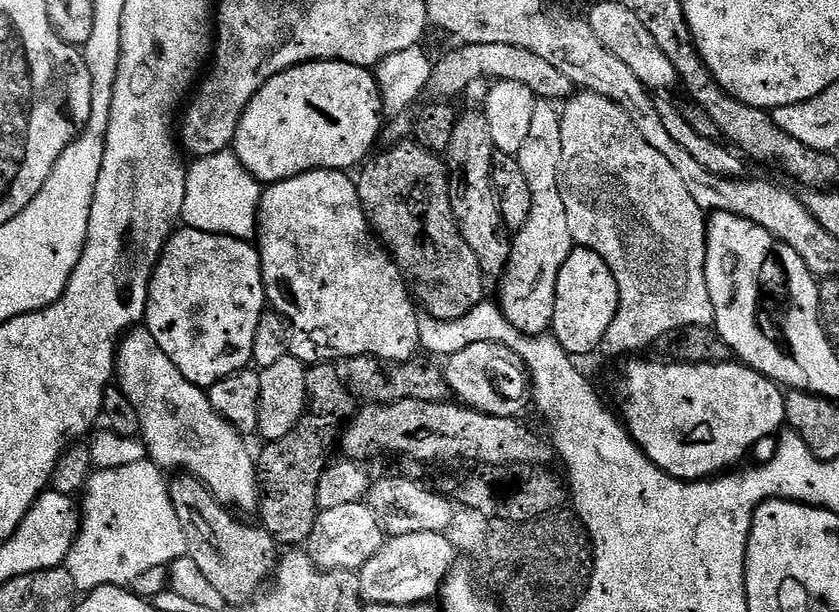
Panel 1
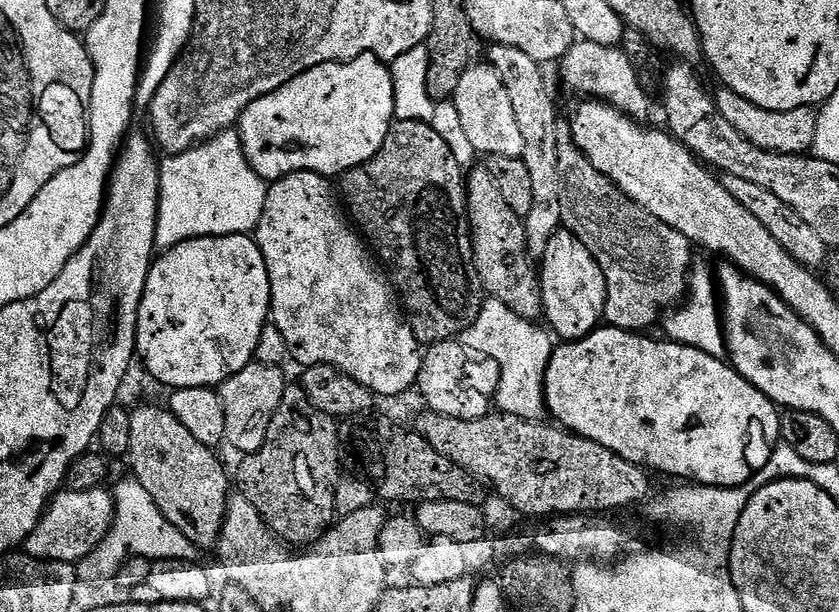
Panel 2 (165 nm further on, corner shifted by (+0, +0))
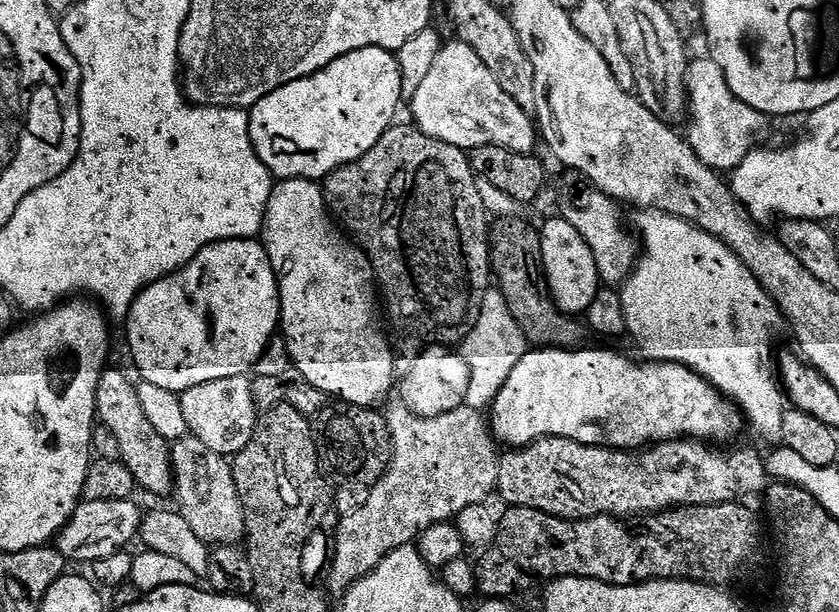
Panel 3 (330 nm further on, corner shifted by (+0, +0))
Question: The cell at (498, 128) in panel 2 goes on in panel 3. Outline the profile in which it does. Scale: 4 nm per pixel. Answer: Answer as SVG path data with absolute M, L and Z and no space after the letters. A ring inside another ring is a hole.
M459 38L453 39L453 44L445 43L441 47L438 58L434 58L434 64L426 73L426 78L422 78L422 82L418 82L418 88L410 93L410 100L412 116L416 119L413 120L415 127L430 138L438 138L465 150L493 144L515 152L537 151L538 128L533 117L522 106L518 106L518 102L514 102L514 98L510 98L510 94L506 94L502 86L498 86L482 58L478 58L478 54L474 54L474 50L470 50L470 46L463 44Z

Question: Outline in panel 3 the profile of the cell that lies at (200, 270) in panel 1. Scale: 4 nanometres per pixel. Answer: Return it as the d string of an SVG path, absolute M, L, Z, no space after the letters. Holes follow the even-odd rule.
M253 238L250 240L223 240L222 242L218 242L217 244L211 244L210 246L206 246L202 251L199 252L194 259L192 259L189 264L180 269L179 272L171 272L168 276L162 277L158 282L154 282L148 288L143 288L141 290L139 296L137 296L136 300L132 303L132 309L128 311L128 315L126 317L126 325L128 324L128 348L132 351L132 360L136 363L136 368L140 371L140 380L146 384L153 384L154 386L158 386L162 390L170 390L171 392L175 392L177 394L185 392L186 390L190 390L194 386L202 386L202 382L218 382L222 378L234 378L235 376L242 376L248 373L251 373L253 369L255 369L256 363L258 362L258 358L262 354L262 350L266 350L266 346L268 343L274 339L278 332L278 325L280 323L280 291L278 290L278 286L276 285L276 275L274 274L274 270L270 266L270 258L266 254L266 250L264 249L263 243L259 239Z

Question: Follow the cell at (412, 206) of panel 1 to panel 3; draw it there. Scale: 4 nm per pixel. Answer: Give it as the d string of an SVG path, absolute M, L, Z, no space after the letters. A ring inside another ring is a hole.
M397 123L386 130L382 138L362 158L334 170L324 177L322 187L324 190L324 203L328 205L328 211L342 225L343 231L359 246L372 263L372 269L376 275L379 295L382 304L388 307L388 316L392 324L408 340L421 340L424 346L456 346L474 330L478 322L478 314L482 310L482 298L490 290L490 277L492 276L492 258L488 247L488 234L490 231L490 219L484 213L484 200L480 197L481 185L478 177L472 171L468 161L468 152L463 148L442 142L438 138L430 138L422 134L420 129Z

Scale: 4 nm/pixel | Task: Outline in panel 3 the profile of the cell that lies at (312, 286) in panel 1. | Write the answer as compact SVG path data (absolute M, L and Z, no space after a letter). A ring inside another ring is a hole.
M280 180L273 187L264 215L262 243L280 291L279 327L290 350L292 366L301 372L306 382L316 386L328 398L359 408L375 409L380 406L376 404L383 405L397 387L396 360L376 313L378 285L372 263L359 246L339 227L332 228L332 224L334 220L324 203L323 187L317 181Z

